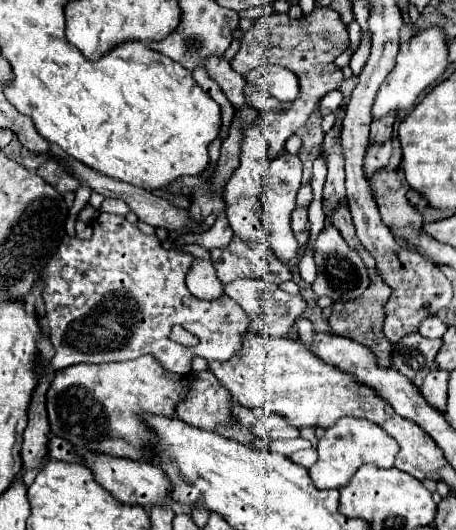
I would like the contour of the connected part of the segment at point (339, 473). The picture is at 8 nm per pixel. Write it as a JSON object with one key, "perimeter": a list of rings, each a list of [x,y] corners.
{"perimeter":[[[342,417],[329,427],[325,431],[325,435],[319,439],[317,451],[319,451],[319,459],[309,469],[313,483],[319,489],[341,489],[343,485],[349,483],[353,473],[363,463],[375,463],[375,465],[385,467],[385,469],[391,467],[395,463],[395,453],[399,451],[399,445],[389,433],[385,433],[385,429],[381,429],[379,425],[373,425],[367,419]]]}

